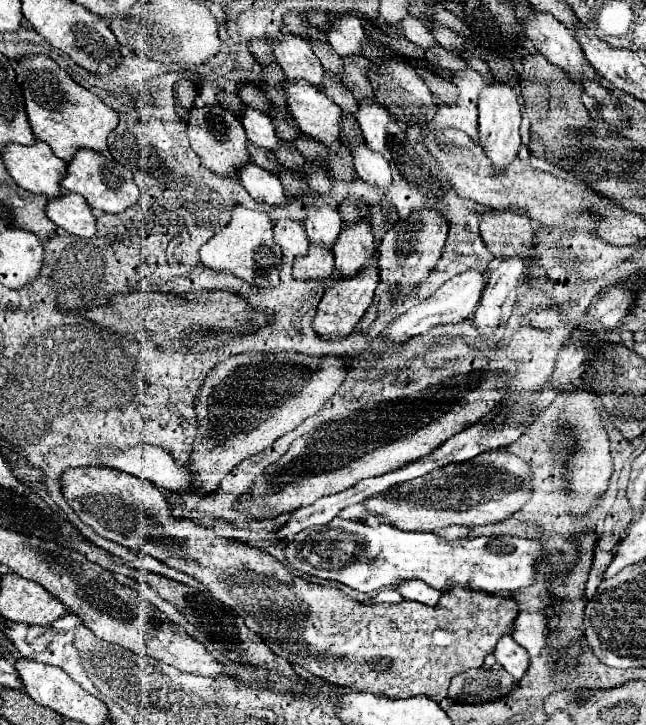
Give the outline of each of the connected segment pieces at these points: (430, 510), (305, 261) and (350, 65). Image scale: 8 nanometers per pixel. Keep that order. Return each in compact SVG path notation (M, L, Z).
M487 450L471 460L447 464L425 476L407 480L387 494L371 496L363 504L369 512L385 516L401 530L433 532L453 524L473 528L499 522L517 512L529 500L529 478L531 470L527 462L513 454Z
M309 246L307 256L293 262L293 276L301 282L329 282L333 272L333 252Z
M359 56L359 60L347 60L345 62L343 84L347 84L347 88L353 92L357 102L361 102L363 98L375 100L373 84L367 82L367 78L369 78L369 64L365 64L363 56Z

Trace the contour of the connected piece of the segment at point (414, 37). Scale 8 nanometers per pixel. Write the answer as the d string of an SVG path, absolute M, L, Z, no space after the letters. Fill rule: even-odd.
M407 16L407 20L403 20L403 24L401 24L401 28L403 28L403 34L407 36L407 40L411 40L413 44L417 44L417 46L421 46L423 50L431 50L437 42L435 42L435 38L433 38L433 34L431 34L431 30L427 30L417 18L413 18L413 16Z

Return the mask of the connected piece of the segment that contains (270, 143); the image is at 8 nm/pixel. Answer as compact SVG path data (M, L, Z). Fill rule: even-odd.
M247 108L241 124L243 124L245 132L247 132L249 142L253 142L255 146L271 150L271 152L275 152L281 146L281 140L279 140L277 132L275 132L275 126L273 126L271 118L261 114L259 110Z

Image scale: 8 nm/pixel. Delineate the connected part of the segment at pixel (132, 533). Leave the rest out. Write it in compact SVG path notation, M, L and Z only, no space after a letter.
M71 468L63 474L61 484L69 506L97 534L127 548L149 554L169 568L195 578L215 600L235 610L247 628L259 634L275 654L283 656L291 664L299 664L321 680L349 688L353 692L373 692L385 694L389 698L411 698L425 694L439 702L447 696L447 688L453 676L469 668L479 668L485 656L495 650L499 638L503 634L511 634L513 630L517 604L509 596L487 596L485 592L453 588L451 592L445 592L439 604L433 608L413 600L403 600L401 604L367 606L349 598L335 586L311 584L289 572L275 556L261 548L249 546L235 538L219 536L215 528L195 524L191 518L175 518L167 490L157 488L145 478L115 468Z

